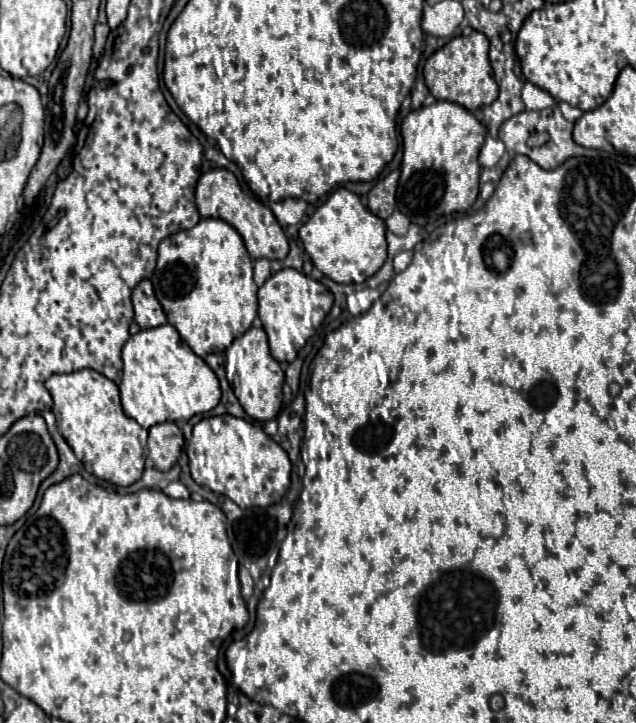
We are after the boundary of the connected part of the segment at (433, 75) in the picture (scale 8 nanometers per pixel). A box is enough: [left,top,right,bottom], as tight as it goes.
[424,32,498,112]

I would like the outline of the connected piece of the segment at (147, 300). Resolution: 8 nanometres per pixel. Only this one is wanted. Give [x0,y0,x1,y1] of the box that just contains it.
[132,280,166,328]

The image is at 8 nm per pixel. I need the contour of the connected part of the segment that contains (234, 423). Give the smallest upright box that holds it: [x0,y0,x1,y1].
[186,414,292,508]

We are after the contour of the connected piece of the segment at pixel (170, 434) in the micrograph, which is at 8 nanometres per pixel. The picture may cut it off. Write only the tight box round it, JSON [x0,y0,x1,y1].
[148,422,185,472]

